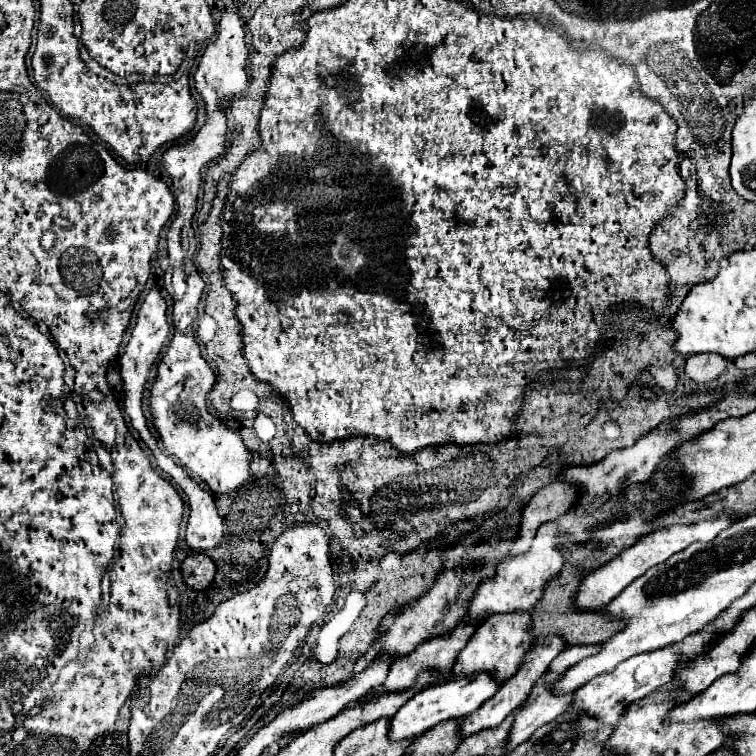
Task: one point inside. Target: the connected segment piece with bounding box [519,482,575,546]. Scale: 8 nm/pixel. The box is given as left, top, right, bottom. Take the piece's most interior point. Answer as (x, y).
(552, 501)

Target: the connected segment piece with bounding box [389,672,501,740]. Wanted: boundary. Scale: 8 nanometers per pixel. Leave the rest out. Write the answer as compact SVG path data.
M479 672L477 676L453 676L445 684L437 684L433 688L425 688L419 694L415 694L401 710L391 718L391 728L389 728L389 738L391 740L403 740L403 738L413 738L421 736L423 732L435 728L441 722L447 722L451 718L459 720L469 714L473 714L485 700L495 696L495 692L501 688L501 682L489 680L485 672Z

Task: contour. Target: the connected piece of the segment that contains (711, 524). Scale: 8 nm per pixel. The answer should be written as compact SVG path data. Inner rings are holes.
M725 514L711 518L711 520L703 520L697 524L689 524L689 526L669 526L657 532L647 534L645 538L641 538L635 546L627 548L625 552L621 552L621 556L613 558L609 564L597 568L597 572L591 572L585 576L585 580L581 582L579 594L577 594L577 608L579 610L599 610L601 606L609 604L609 600L613 600L613 596L619 596L633 580L637 580L639 576L643 576L651 566L657 566L661 562L665 562L669 556L685 550L691 542L709 542L713 540L721 530L725 530L727 526L731 526L733 520L727 518Z

